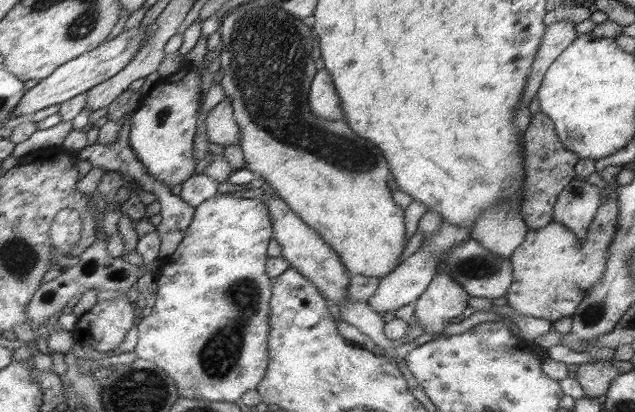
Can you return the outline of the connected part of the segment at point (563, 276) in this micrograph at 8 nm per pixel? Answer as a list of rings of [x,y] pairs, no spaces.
[[[614,184],[617,185],[615,189],[609,187],[601,190],[603,201],[591,222],[586,238],[580,239],[567,225],[554,220],[547,227],[539,228],[536,231],[528,231],[524,242],[510,258],[513,265],[514,282],[506,296],[504,296],[505,303],[510,308],[513,308],[522,316],[543,318],[551,323],[565,316],[574,315],[579,304],[591,292],[592,287],[595,287],[595,284],[606,274],[607,260],[610,258],[611,240],[614,239],[614,234],[618,231],[619,199],[616,190],[618,190],[619,184]]]

